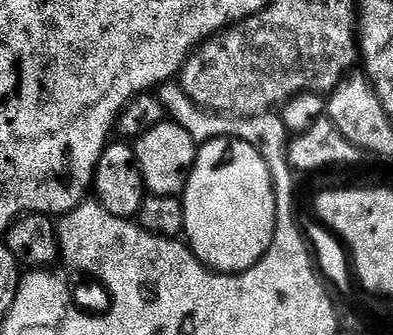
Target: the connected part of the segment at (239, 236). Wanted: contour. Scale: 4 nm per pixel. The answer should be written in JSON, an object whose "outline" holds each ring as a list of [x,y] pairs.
{"outline":[[[223,134],[220,138],[209,140],[198,149],[198,157],[182,193],[184,206],[185,243],[194,257],[205,264],[211,272],[237,274],[247,272],[272,246],[274,229],[278,226],[278,203],[274,192],[272,174],[268,162],[248,142],[237,140]]]}

